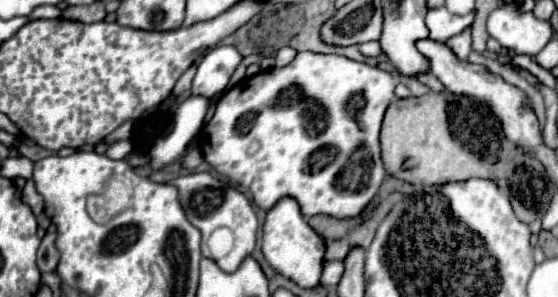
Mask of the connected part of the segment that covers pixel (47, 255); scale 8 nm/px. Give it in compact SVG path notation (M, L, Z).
M46 233L46 237L40 243L40 249L38 249L38 269L42 273L44 271L56 271L60 253L58 253L54 241L56 241L56 235L54 233Z

